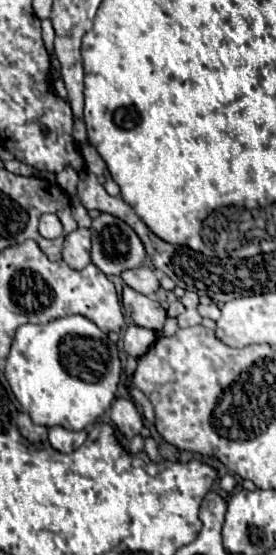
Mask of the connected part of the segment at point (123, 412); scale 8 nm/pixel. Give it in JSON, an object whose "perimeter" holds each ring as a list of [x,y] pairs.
{"perimeter":[[[115,398],[111,404],[111,420],[125,434],[125,438],[133,438],[143,428],[143,418],[129,398]]]}

